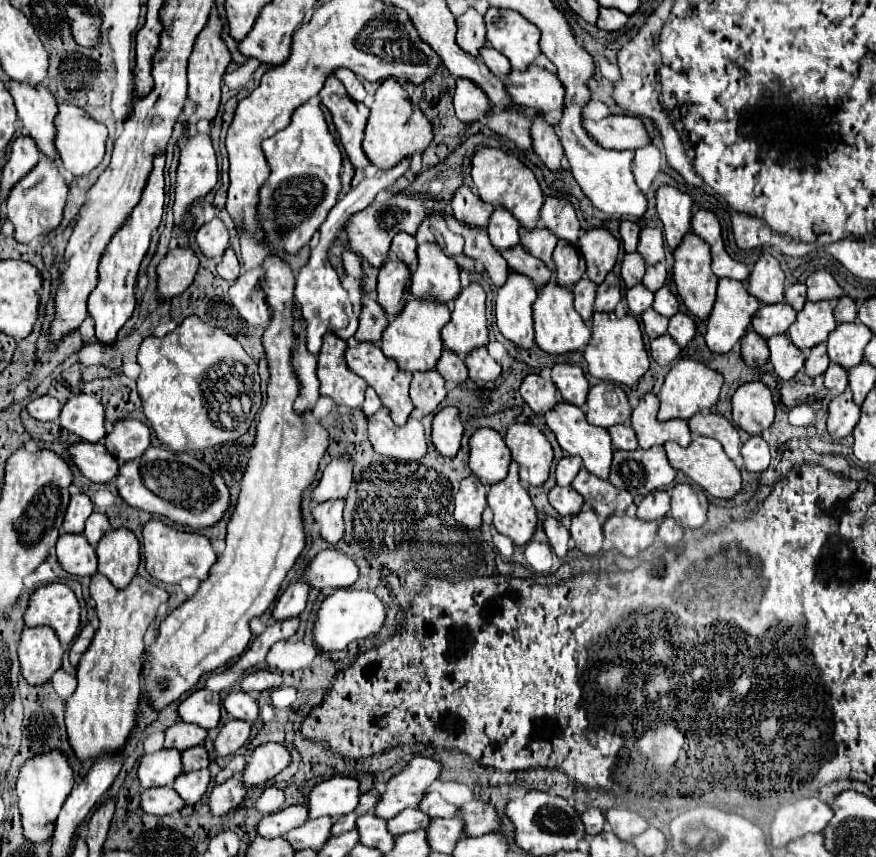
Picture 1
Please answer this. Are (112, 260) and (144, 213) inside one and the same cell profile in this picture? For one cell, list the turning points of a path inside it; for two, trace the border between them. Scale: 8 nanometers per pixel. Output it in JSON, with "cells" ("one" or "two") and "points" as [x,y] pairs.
{"cells":"one","points":[[112,259],[120,255],[143,224]]}

